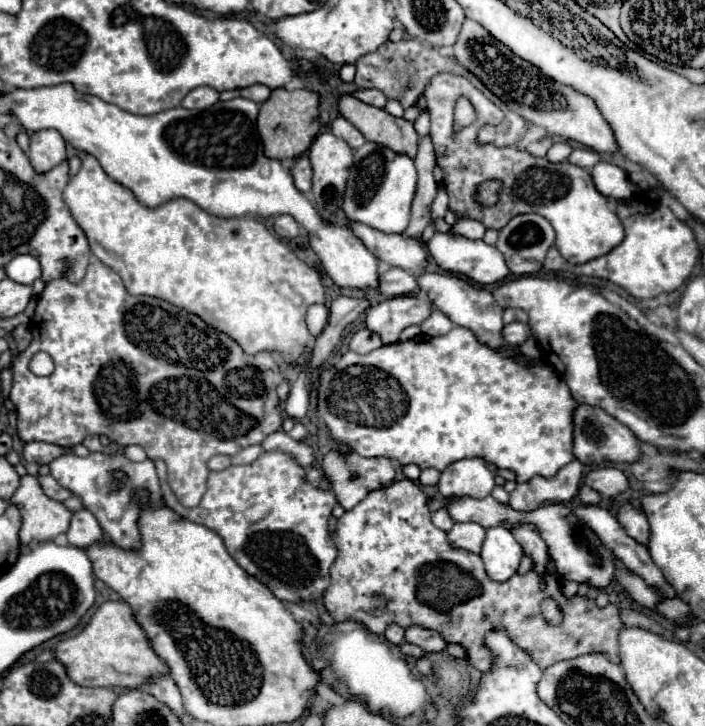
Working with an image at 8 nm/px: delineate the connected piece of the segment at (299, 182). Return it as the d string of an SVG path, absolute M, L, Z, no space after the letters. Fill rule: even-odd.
M303 154L303 156L297 158L291 174L293 174L297 190L301 190L303 194L309 194L311 192L311 164L309 164L307 154Z

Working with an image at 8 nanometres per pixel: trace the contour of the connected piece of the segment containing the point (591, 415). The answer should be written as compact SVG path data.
M581 404L575 410L575 444L573 444L573 454L575 458L585 464L585 466L603 466L603 464L619 464L627 462L633 464L641 458L641 442L637 436L617 422L613 416L605 414L597 406L585 406Z

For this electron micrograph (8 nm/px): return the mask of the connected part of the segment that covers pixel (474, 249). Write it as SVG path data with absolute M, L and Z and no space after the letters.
M435 234L429 244L427 244L427 250L431 252L433 260L439 264L441 270L445 272L453 272L453 274L463 274L467 278L471 278L473 282L481 284L481 286L493 286L493 284L499 284L501 280L505 280L511 272L505 264L505 258L503 254L495 248L495 246L489 246L485 244L483 240L467 240L467 238L461 238L461 236L453 236L453 234Z

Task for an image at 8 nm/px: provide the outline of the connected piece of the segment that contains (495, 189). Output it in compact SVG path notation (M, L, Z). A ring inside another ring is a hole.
M485 180L475 190L475 200L481 206L493 206L501 196L501 180Z

